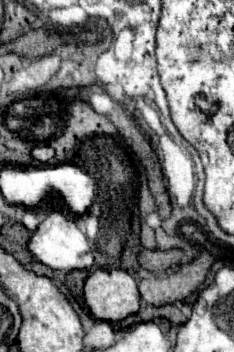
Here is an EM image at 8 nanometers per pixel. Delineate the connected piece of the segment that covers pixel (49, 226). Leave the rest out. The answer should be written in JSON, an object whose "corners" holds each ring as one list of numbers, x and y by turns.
{"corners":[[52,210,44,222,38,226,38,230,32,234,28,242,28,250,36,256,38,262,46,264,52,270,72,272,72,270,90,270,94,264,94,256,90,252,88,240,84,232,78,228,78,222,72,216,66,216,60,210]]}

